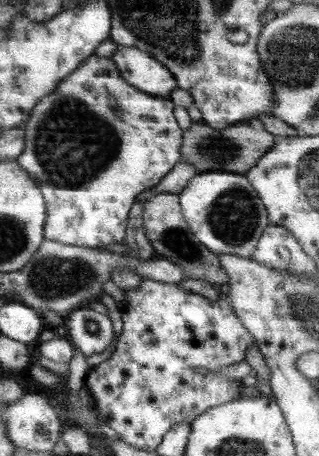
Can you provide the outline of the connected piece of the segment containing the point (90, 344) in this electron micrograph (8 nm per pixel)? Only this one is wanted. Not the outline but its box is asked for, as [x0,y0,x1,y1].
[65,306,114,356]

